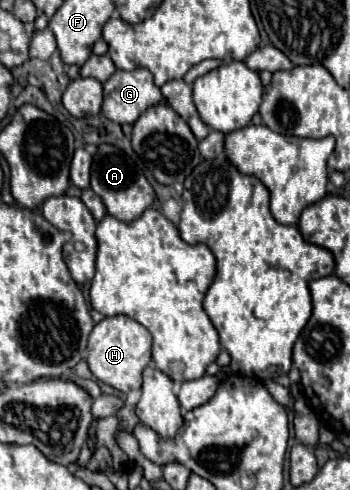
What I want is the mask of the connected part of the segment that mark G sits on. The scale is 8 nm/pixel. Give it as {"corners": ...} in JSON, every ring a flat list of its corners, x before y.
{"corners":[[148,69,116,71,104,83,102,113,114,123,134,123,148,107,162,101]]}

